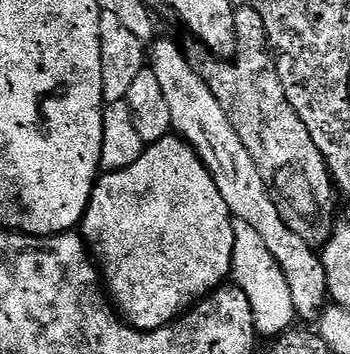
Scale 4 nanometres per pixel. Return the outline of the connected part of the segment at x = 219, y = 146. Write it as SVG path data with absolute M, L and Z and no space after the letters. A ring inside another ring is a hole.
M157 38L150 47L150 69L154 77L158 77L166 105L170 105L175 134L185 139L198 153L233 216L239 222L253 227L258 237L266 241L266 249L270 249L290 285L292 300L303 310L305 307L308 311L319 312L329 298L326 273L319 254L309 243L302 241L302 237L298 237L298 233L294 233L286 221L282 221L282 213L278 213L276 201L266 181L262 181L262 173L258 173L254 157L250 157L246 145L242 145L242 137L234 133L234 125L230 125L230 117L226 117L222 105L218 105L218 97L210 93L206 81L202 81L202 77L198 77L196 70L188 63L185 48L180 48L172 39Z

